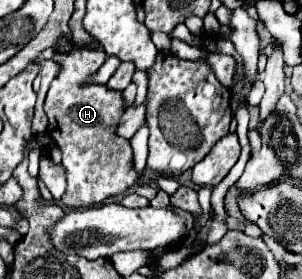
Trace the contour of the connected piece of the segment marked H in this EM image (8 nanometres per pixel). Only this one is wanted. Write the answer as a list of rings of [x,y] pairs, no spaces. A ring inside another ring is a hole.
[[[73,48],[69,54],[55,56],[61,64],[61,74],[51,82],[45,98],[45,114],[51,124],[51,136],[63,152],[67,170],[67,190],[61,200],[67,208],[91,208],[111,196],[125,194],[139,182],[139,172],[133,164],[133,150],[127,138],[117,134],[119,120],[127,110],[125,98],[119,90],[105,88],[105,84],[81,84],[97,74],[107,60],[103,48],[79,50]]]

